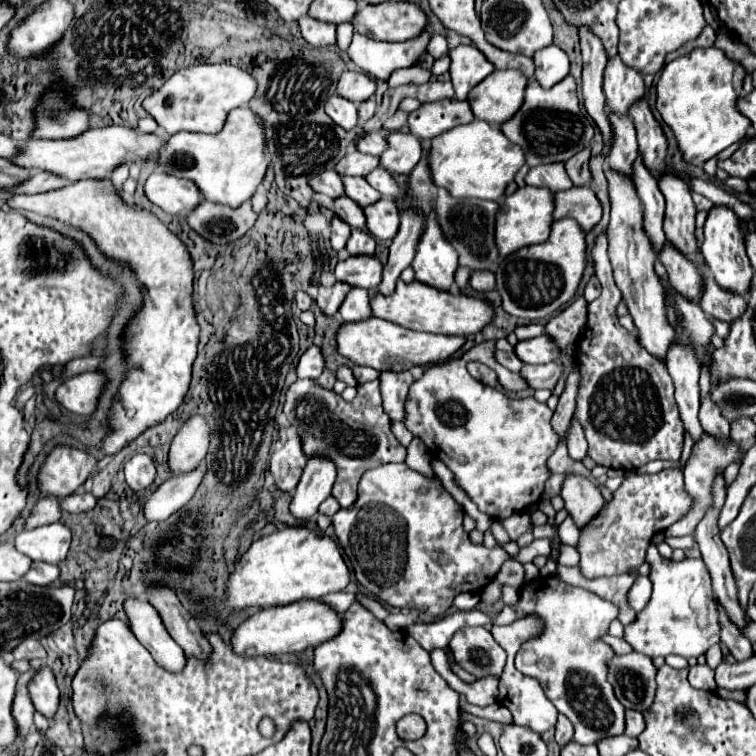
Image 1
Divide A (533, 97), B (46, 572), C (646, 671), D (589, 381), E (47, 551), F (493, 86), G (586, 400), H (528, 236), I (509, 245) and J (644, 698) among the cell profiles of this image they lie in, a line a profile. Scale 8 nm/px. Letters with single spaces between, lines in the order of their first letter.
A
B
C J
D G
E
F
H I

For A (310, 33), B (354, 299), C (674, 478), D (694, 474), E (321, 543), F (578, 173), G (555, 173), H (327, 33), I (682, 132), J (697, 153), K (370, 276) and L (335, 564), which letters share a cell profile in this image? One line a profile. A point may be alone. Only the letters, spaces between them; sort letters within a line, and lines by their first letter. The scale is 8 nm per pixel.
A H
B
C
D
E L
F
G
I J
K

